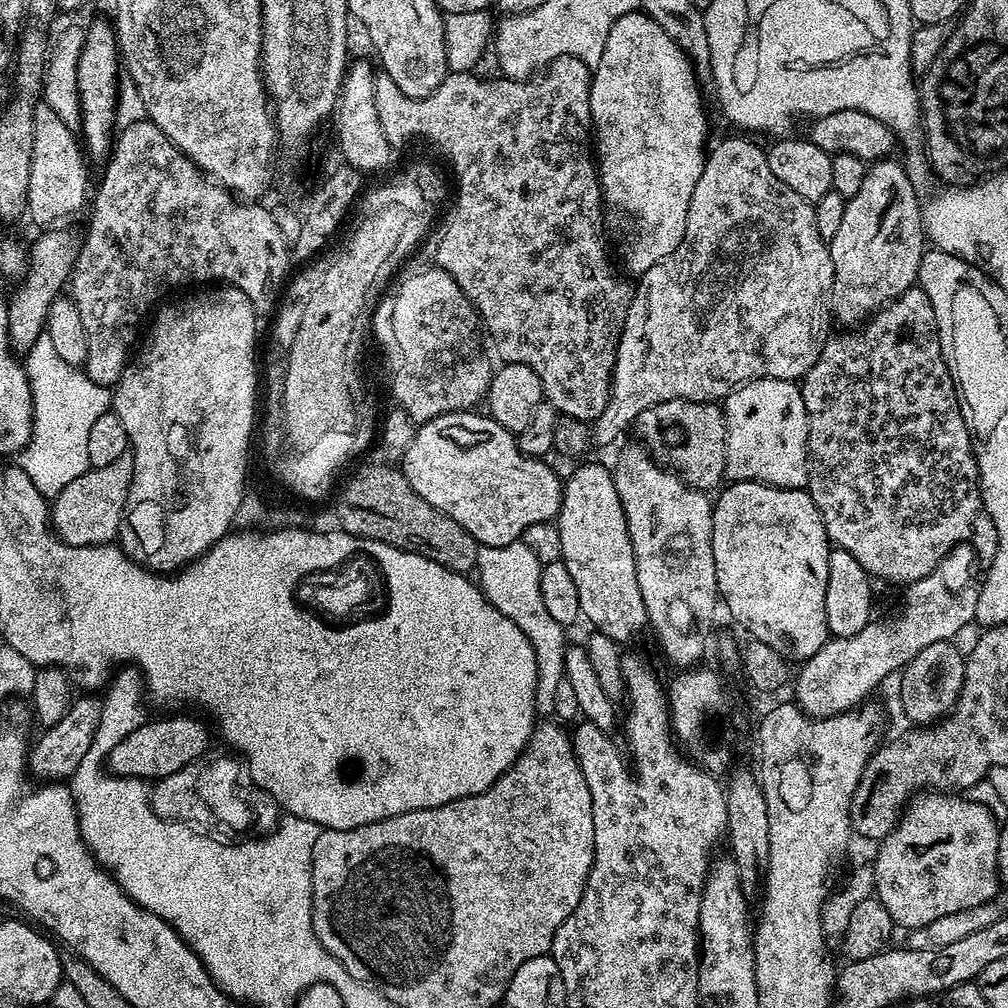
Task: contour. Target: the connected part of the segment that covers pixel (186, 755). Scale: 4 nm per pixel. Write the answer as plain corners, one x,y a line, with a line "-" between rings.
172,716
169,720
149,719
138,730
126,734
126,738
122,738
122,742
110,750
106,768
113,776
129,776
135,780
155,782
201,759
209,751
207,748
208,728
202,721
192,716

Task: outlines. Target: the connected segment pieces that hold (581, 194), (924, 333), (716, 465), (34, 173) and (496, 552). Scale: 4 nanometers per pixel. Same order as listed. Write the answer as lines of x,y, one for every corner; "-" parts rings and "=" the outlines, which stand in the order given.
563,56
547,65
543,74
527,80
483,80
475,71
454,72
440,81
439,86
424,100
415,100
409,96
401,98
399,93
391,93
390,101
384,101
384,86
381,81
374,84
374,102
378,106
378,122
382,122
382,134
386,134
388,143
393,146
404,144
407,140
429,140
436,148
441,148
448,155
452,168
456,171
456,201
440,228
440,237
436,240
435,263
449,272
458,282
458,286
466,293
469,300
476,305
476,311
483,327
492,335
492,344
496,347
499,358
506,364
525,364
538,374
540,384
544,388
547,403
557,413
575,420
594,422
606,410
608,399
612,396
612,371
616,365
616,344
624,327
624,319
632,301
633,285
623,280
623,275
616,276
612,264
608,261
610,248
605,240
604,210
600,194
600,177
594,148
590,143
592,115
590,114
590,86
592,72
589,65
583,64
573,56
=
918,286
907,288
897,300
879,309
859,330
841,332
844,332
841,336
829,335
818,362
810,366
810,370
802,377
800,384
802,402
806,406
808,415
810,467
806,491
811,494
814,506
818,506
822,514
822,522
826,526
829,541
835,547
846,550
846,554
854,554
854,558
858,558
858,566
865,568
869,577
877,581
878,579
889,580
890,583
901,584
901,586
907,586
918,579
925,578
959,544
968,544
975,552
975,559
981,565
992,564
994,554
998,554
998,530
994,530
994,522
990,522
990,514
986,514
986,506
982,502
976,451
972,449
972,433
968,431
968,424
964,420
964,409
960,406
956,382
944,361
936,329
934,306
930,298
926,298
926,294
=
671,400
662,402
658,406
650,406
642,410
636,417
635,431
640,431
639,443
643,444
659,463
675,470
680,479
690,488
713,490
721,487
725,479
724,467
726,466
726,422
724,410
719,403
694,402
693,400
=
46,102
37,104
34,110
34,154
30,162
27,219
44,224
40,226
56,226
68,222
64,220
78,215
83,208
85,211
90,200
87,166
81,141
73,129
66,127
62,118
58,118
=
523,542
507,544
506,546
481,546
476,555
475,575
480,575
478,587
484,597
489,600
526,638
530,638
530,646
534,646
534,658
538,664
538,682
536,683
537,713
552,714
555,710
554,694
564,678
564,640
565,625
554,622
546,605
542,602
542,586
540,585
540,569
542,565
534,558
534,550

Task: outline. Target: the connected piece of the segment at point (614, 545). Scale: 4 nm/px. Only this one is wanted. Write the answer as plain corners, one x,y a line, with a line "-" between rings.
584,464
581,468
576,468
572,472
569,480
563,481
564,497
560,503
560,512
556,515
555,525
558,530
558,538
562,538
562,554
560,559
563,560
566,570
570,570
570,578
574,578
574,586
578,586
578,598
580,599
580,614
586,621
589,620
593,625
593,629
599,630
602,634
606,634
610,638
614,638
617,644
627,645
627,640
632,640
640,631
645,631
648,615
646,614
646,606
642,602
642,594
638,590
638,578
634,570
634,550
630,542
630,534
626,526
626,514
622,510
622,502
618,498
618,490
614,490
614,478
611,471
607,467
603,468
600,464

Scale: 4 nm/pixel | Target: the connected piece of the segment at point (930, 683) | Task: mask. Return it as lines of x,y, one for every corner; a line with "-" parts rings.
952,640
933,642
910,661
902,669
900,680
900,708
904,711
904,716
912,726
931,726
944,719
952,708
956,705
956,699
960,697
962,682
964,681
965,653
959,652

